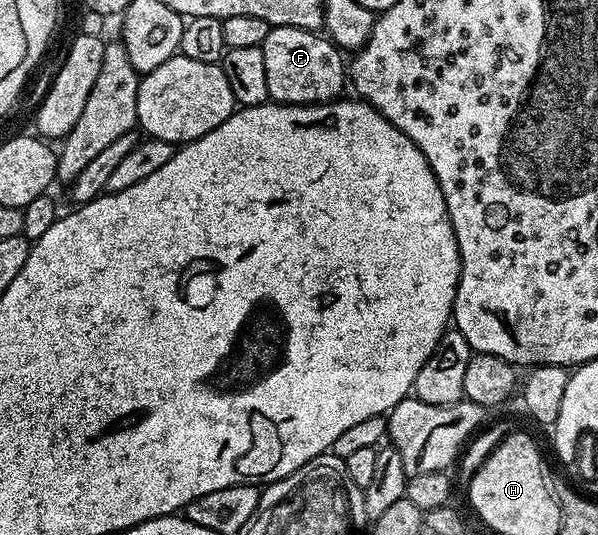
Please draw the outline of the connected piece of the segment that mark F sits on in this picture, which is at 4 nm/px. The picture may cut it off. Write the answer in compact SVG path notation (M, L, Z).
M272 27L263 42L265 82L276 103L330 103L344 94L343 82L349 79L344 52L326 34L289 27Z

